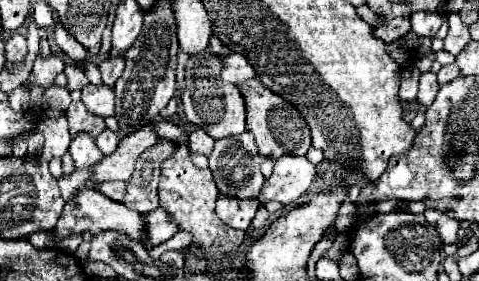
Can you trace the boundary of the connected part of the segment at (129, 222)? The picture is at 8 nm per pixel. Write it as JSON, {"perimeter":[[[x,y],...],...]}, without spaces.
{"perimeter":[[[81,190],[77,198],[71,198],[65,202],[63,214],[55,226],[55,242],[61,242],[63,238],[71,236],[71,234],[83,234],[89,232],[91,236],[97,236],[99,232],[105,230],[113,230],[119,234],[125,234],[129,240],[133,242],[147,242],[147,232],[145,232],[145,220],[141,214],[137,214],[135,210],[125,208],[121,202],[115,202],[107,196],[103,196],[101,192],[95,190]]]}

